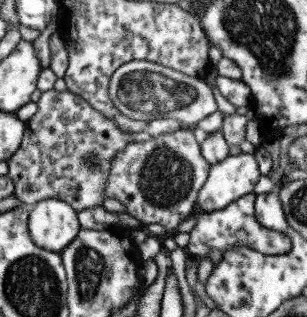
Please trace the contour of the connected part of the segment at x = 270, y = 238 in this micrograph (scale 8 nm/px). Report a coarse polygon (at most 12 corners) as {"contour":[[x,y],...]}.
{"contour":[[253,193],[221,210],[197,212],[186,250],[245,244],[265,255],[291,250],[288,236],[254,220]]}

